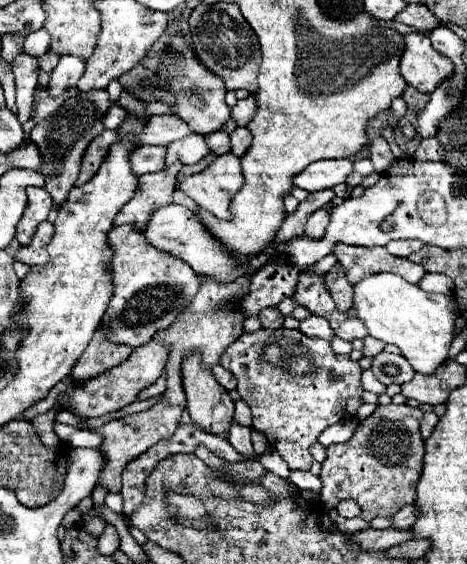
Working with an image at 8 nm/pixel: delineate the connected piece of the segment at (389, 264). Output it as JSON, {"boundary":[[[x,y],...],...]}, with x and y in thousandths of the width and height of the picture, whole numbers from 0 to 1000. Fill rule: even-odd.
{"boundary":[[[724,434],[715,452],[724,456],[724,466],[737,470],[741,491],[754,505],[805,484],[848,484],[887,505],[912,488],[912,480],[899,470],[878,466],[874,459],[861,459],[861,456],[839,456],[818,438]]]}

